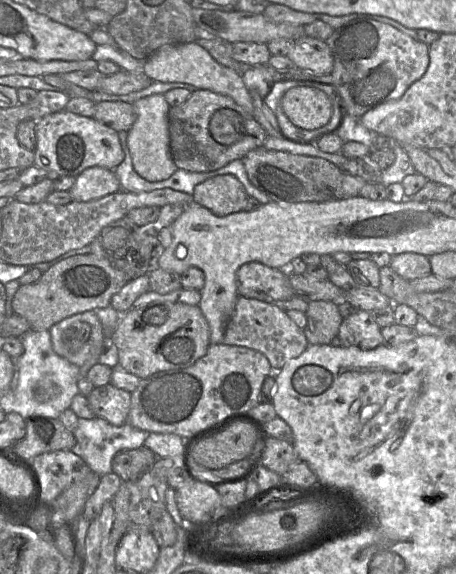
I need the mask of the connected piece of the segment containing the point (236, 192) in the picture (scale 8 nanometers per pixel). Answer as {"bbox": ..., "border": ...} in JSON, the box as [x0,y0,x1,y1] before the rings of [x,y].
{"bbox":[192,174,249,216],"border":[[[231,174],[217,175],[198,184],[192,202],[217,216],[227,216],[245,209],[249,196],[243,184]]]}

